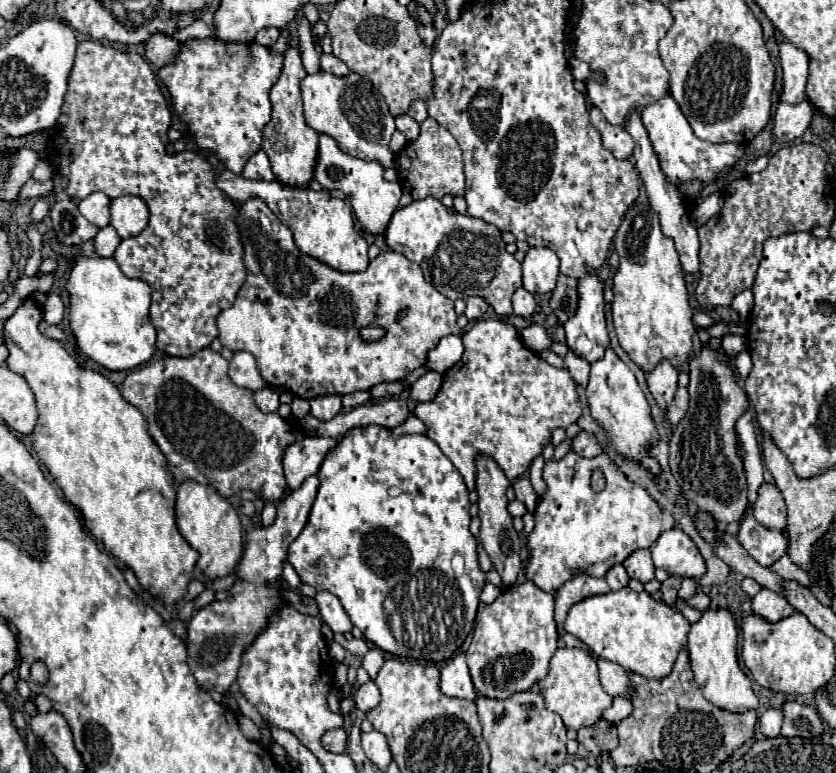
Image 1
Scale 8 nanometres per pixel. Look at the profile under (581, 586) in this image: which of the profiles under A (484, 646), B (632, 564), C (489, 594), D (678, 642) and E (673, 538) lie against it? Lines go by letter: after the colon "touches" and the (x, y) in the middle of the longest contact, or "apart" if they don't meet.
A: touches (554, 616)
B: apart
C: apart
D: touches (579, 601)
E: apart

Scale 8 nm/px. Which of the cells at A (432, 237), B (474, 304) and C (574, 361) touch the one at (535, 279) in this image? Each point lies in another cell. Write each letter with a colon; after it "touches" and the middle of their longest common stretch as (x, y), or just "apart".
A: touches (521, 273)
B: apart
C: apart

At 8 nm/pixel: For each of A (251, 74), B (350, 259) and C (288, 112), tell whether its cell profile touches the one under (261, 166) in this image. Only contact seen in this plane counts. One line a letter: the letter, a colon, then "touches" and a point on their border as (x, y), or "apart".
A: touches (248, 159)
B: touches (256, 180)
C: touches (269, 162)

